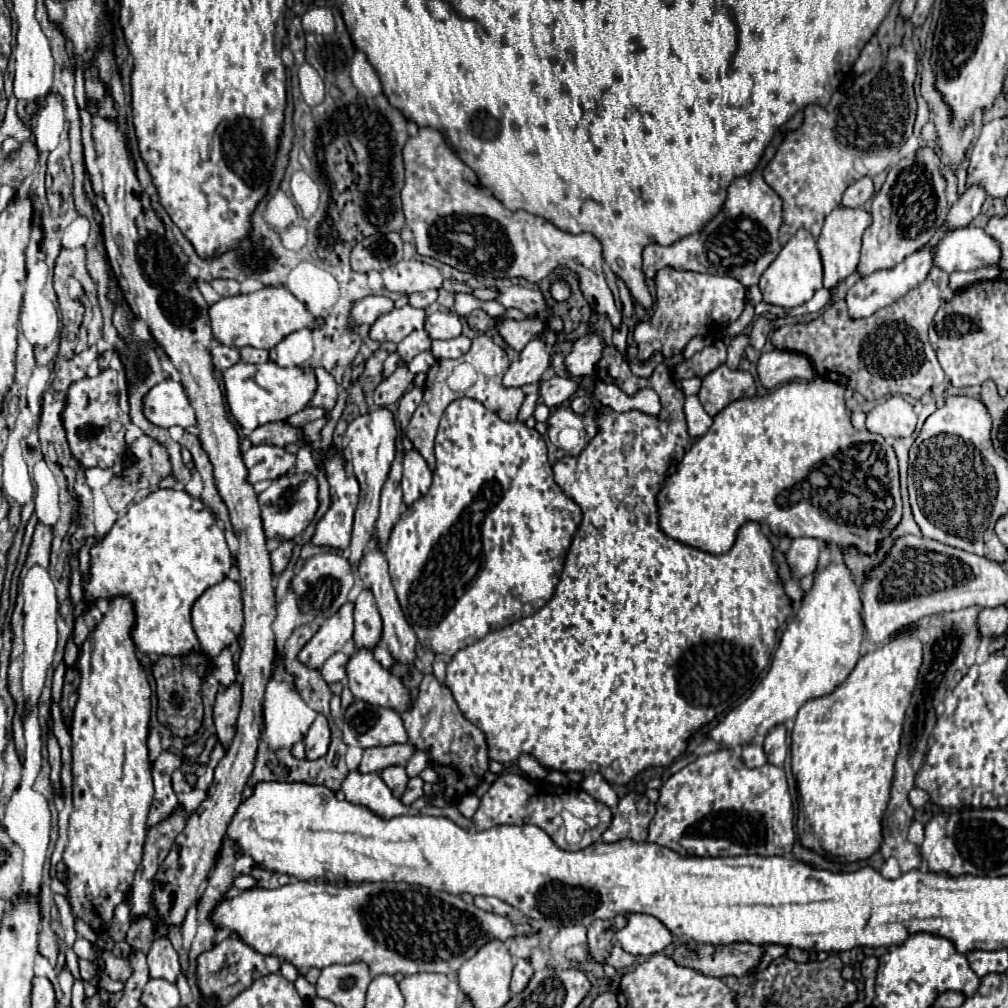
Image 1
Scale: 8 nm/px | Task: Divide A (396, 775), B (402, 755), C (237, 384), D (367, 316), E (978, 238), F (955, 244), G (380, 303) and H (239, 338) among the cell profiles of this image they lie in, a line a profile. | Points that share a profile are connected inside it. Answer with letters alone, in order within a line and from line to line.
A
B
C
D G
E F
H

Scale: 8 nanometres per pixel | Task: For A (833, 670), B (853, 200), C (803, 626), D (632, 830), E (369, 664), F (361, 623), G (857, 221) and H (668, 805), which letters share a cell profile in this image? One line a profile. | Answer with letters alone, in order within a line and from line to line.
A C
B
D
E
F
G
H

